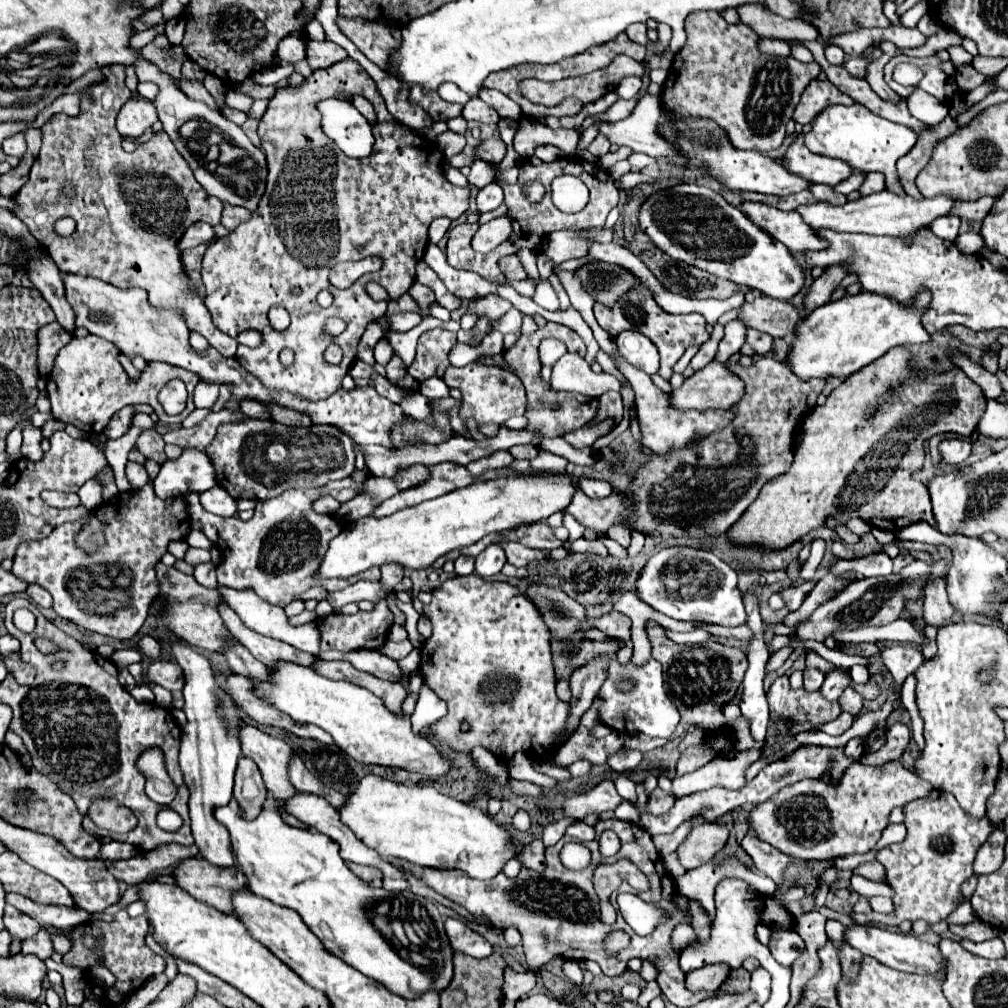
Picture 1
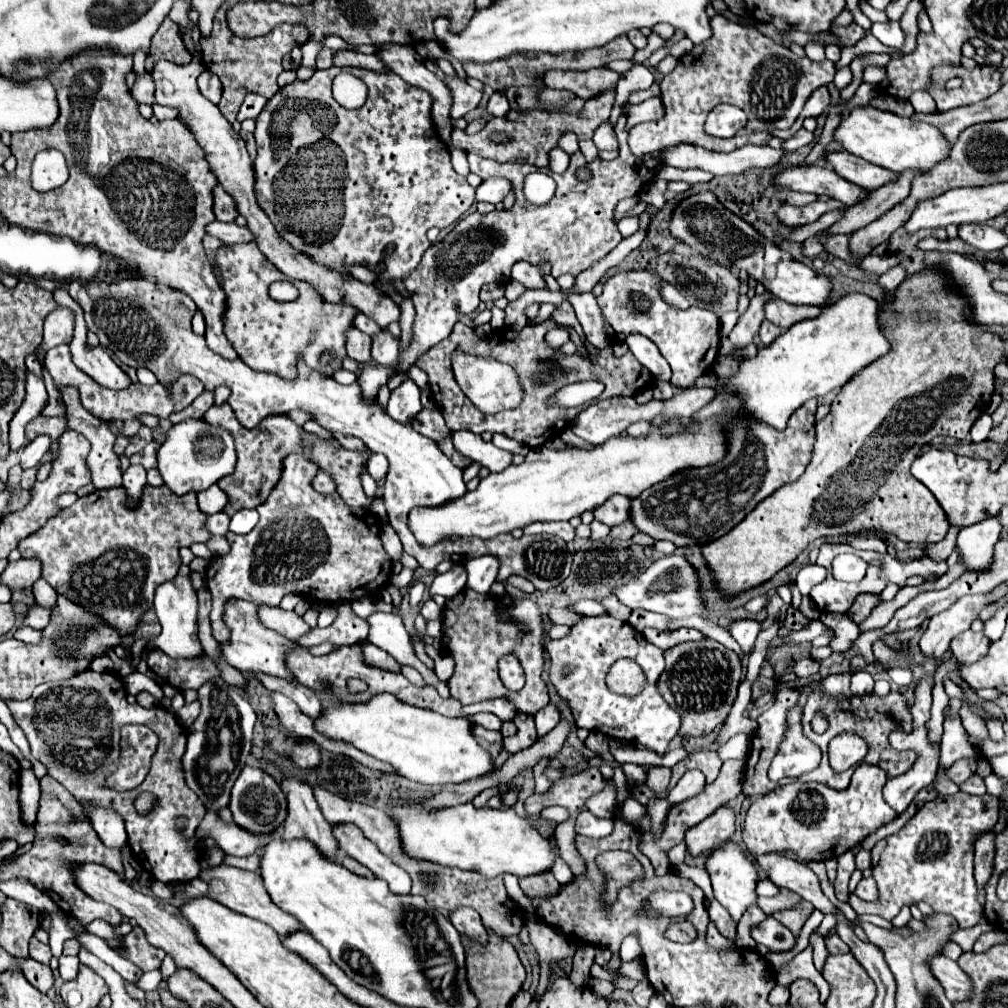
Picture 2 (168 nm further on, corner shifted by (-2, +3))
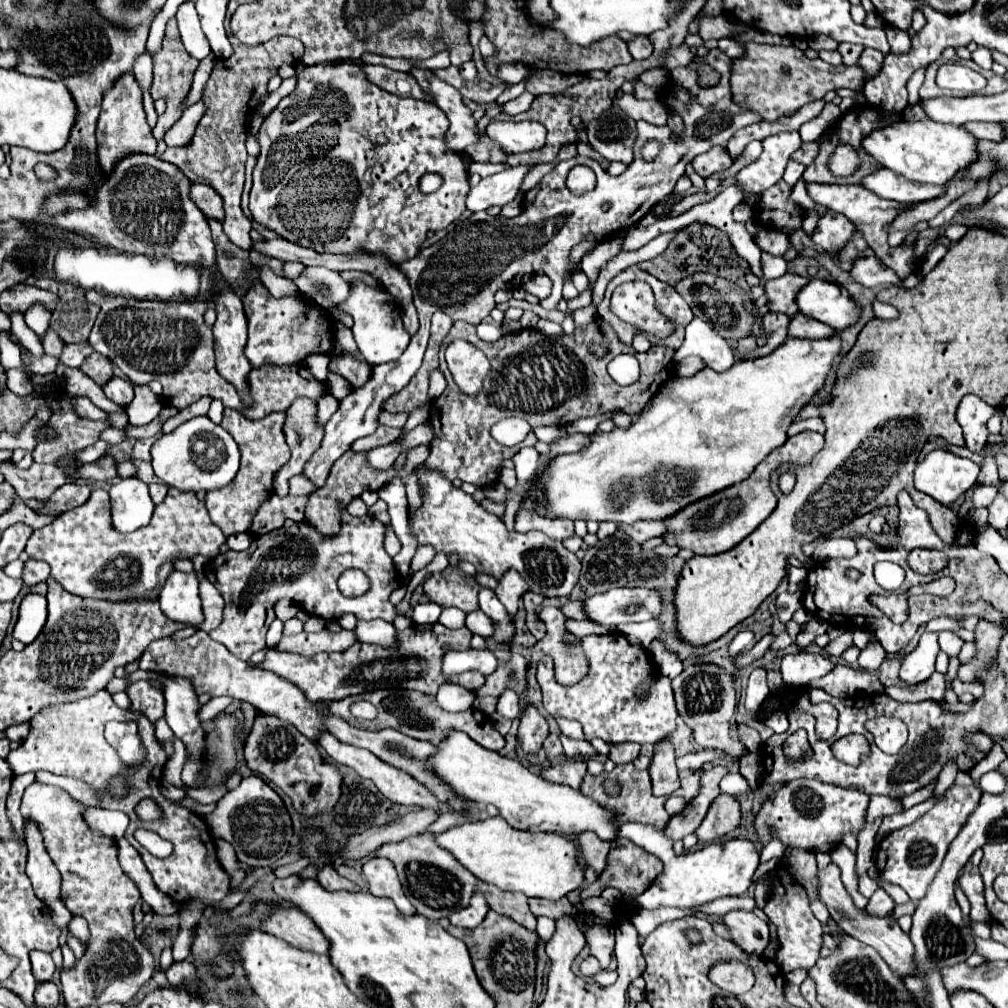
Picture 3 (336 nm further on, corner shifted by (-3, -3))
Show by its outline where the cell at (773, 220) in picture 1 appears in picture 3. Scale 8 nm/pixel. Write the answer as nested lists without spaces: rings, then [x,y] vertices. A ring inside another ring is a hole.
[[[875,255],[857,259],[857,263],[851,269],[851,277],[865,287],[883,287],[883,285],[903,287],[903,281],[891,269],[887,269],[887,265],[883,265]]]

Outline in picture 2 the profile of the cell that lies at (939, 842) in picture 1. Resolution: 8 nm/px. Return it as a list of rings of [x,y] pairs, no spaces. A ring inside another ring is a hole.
[[[958,791],[954,795],[942,795],[934,801],[924,803],[916,815],[894,835],[886,837],[884,841],[876,843],[872,847],[872,871],[874,871],[874,879],[876,885],[880,889],[880,901],[876,903],[866,903],[858,897],[850,897],[850,905],[852,909],[860,915],[860,913],[872,913],[872,915],[880,915],[888,921],[892,921],[900,909],[904,905],[912,907],[916,903],[928,903],[936,913],[948,913],[952,915],[958,925],[962,929],[966,927],[974,927],[980,919],[982,919],[982,905],[978,903],[978,887],[974,881],[974,843],[976,837],[982,831],[990,831],[996,821],[998,821],[998,799],[992,795],[968,795],[964,791]]]

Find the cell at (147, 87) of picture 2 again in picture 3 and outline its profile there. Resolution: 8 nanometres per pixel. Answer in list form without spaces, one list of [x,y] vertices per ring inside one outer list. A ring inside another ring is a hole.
[[[141,53],[137,59],[135,59],[135,65],[133,65],[133,73],[135,73],[135,79],[139,81],[141,89],[149,89],[151,87],[151,69],[153,69],[153,59],[149,53]]]

